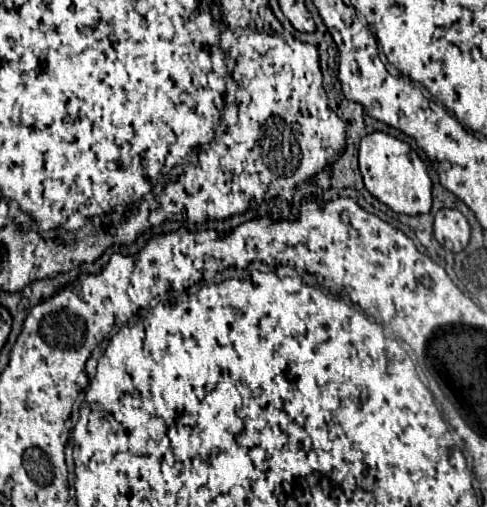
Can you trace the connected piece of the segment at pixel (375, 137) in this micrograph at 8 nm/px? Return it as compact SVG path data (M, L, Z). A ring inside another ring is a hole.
M373 132L361 140L359 146L359 170L365 188L385 206L397 214L429 214L431 210L431 178L423 160L411 150L411 146L387 132Z

